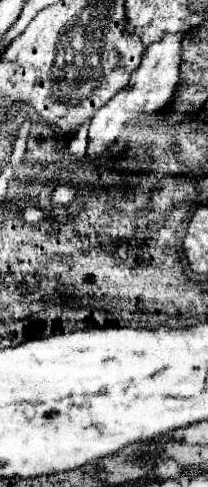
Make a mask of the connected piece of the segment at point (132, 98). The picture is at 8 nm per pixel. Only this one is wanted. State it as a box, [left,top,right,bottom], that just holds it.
[87,33,183,153]

